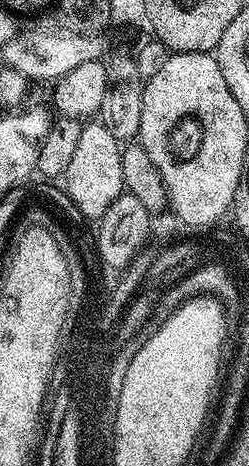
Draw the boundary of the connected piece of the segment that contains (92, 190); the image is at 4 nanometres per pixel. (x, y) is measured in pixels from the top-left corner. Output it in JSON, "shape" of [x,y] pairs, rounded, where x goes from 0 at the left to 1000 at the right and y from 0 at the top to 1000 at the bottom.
{"shape":[[[398,255],[345,262],[325,281],[325,300],[293,322],[293,343],[277,348],[261,373],[261,412],[309,444],[325,468],[394,470],[438,453],[438,436],[470,427],[502,410],[486,376],[486,303]]]}

